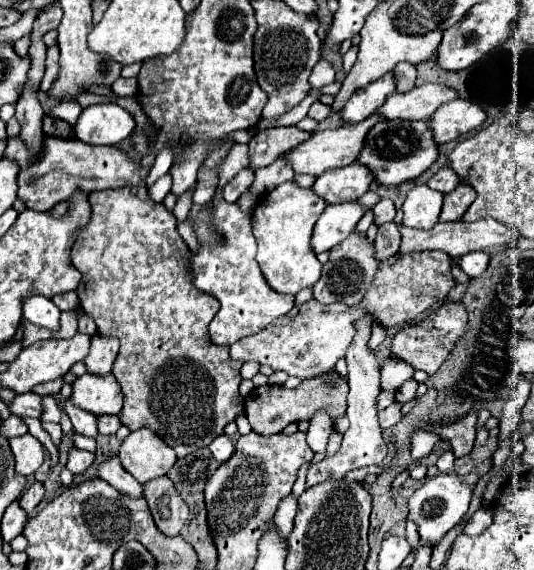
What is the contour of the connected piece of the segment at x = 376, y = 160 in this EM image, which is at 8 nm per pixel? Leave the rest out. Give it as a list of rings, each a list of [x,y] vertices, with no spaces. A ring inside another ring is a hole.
[[[392,119],[374,125],[370,135],[366,137],[366,145],[358,157],[358,163],[370,167],[376,181],[380,181],[382,185],[400,185],[404,181],[420,177],[436,159],[438,143],[434,141],[428,121]]]

